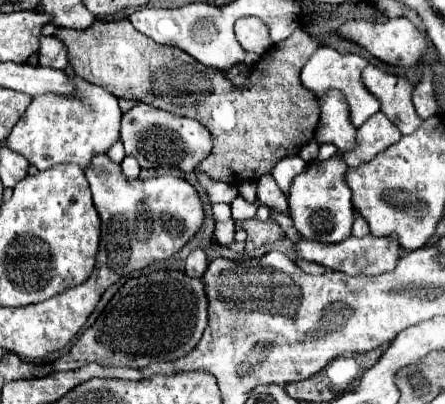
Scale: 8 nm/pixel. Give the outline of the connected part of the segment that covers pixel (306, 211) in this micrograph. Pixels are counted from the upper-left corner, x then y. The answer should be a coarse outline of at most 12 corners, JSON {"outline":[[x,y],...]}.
{"outline":[[341,155],[311,161],[287,201],[295,229],[321,243],[351,237]]}

